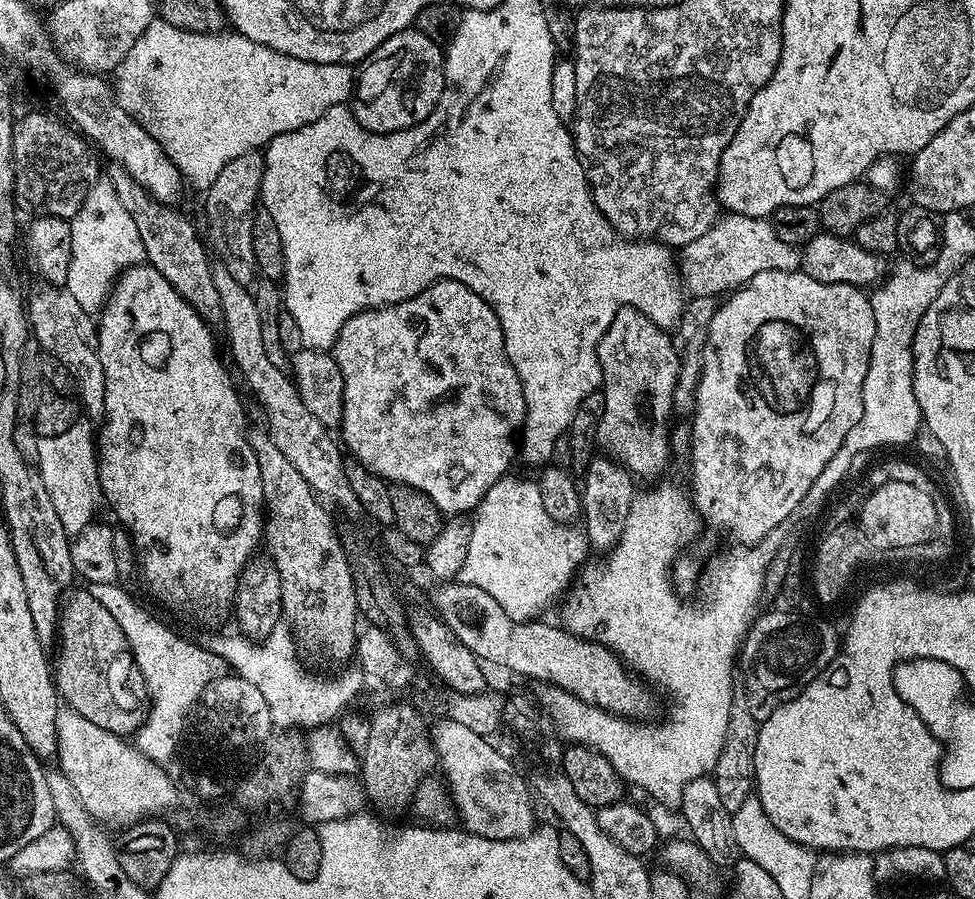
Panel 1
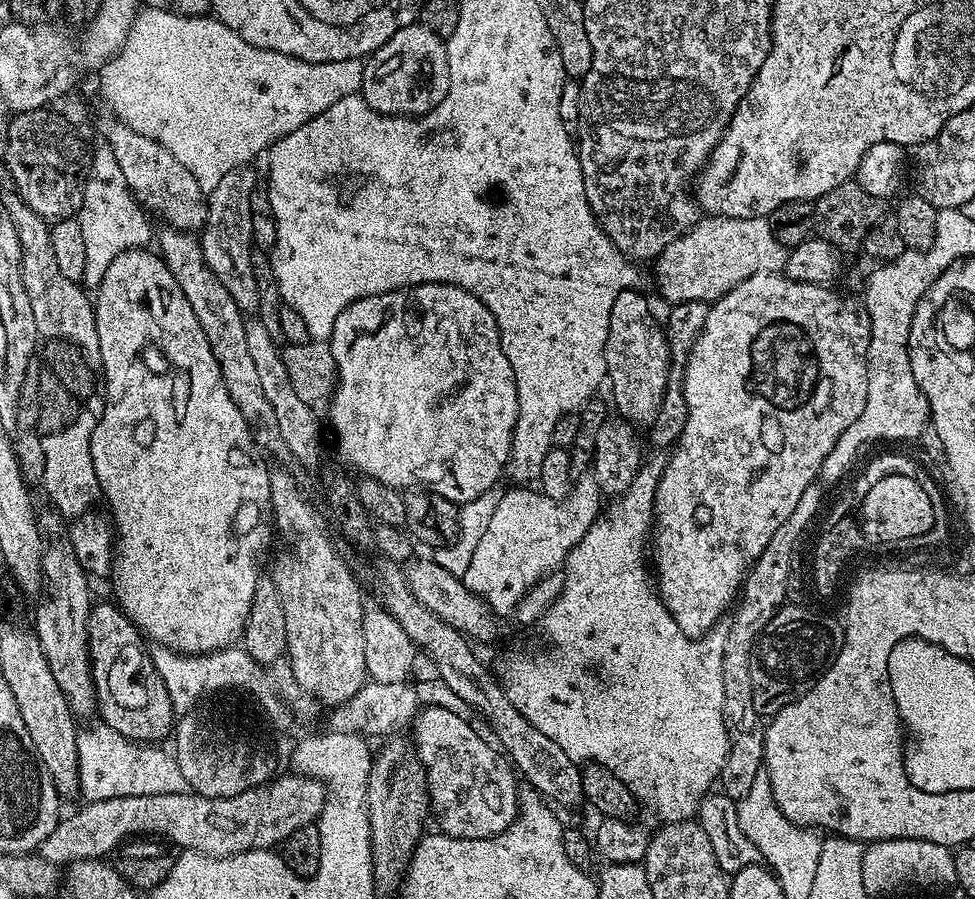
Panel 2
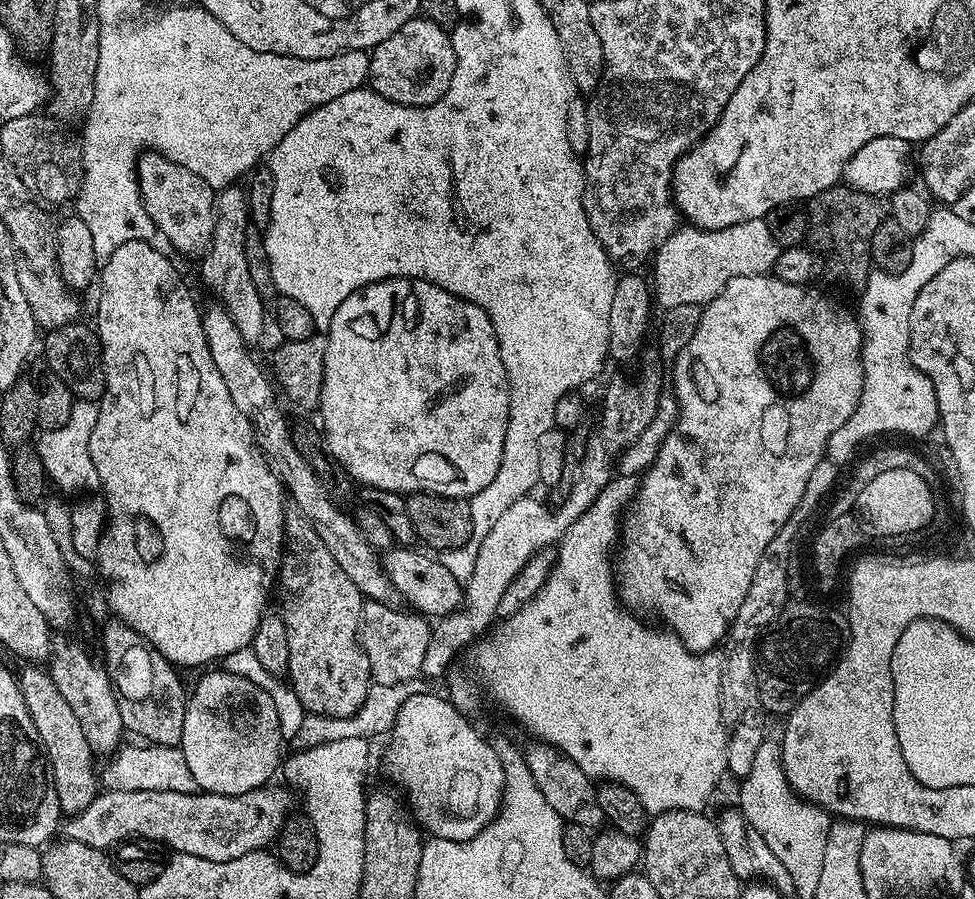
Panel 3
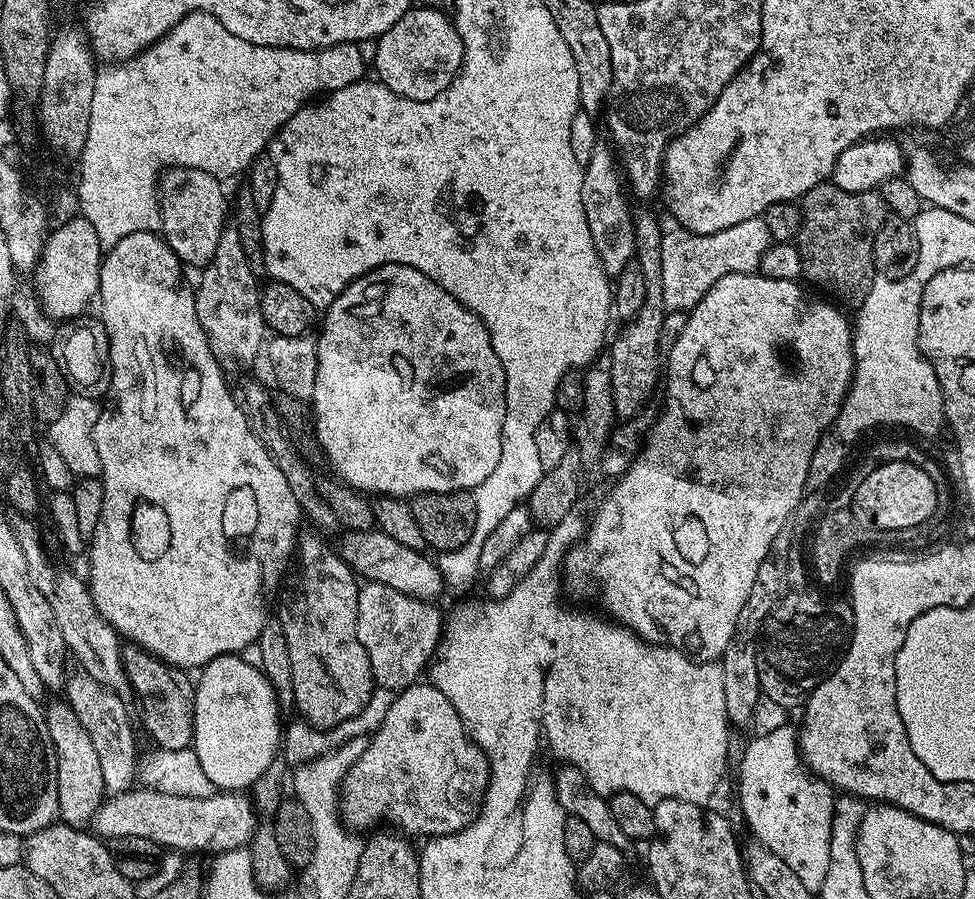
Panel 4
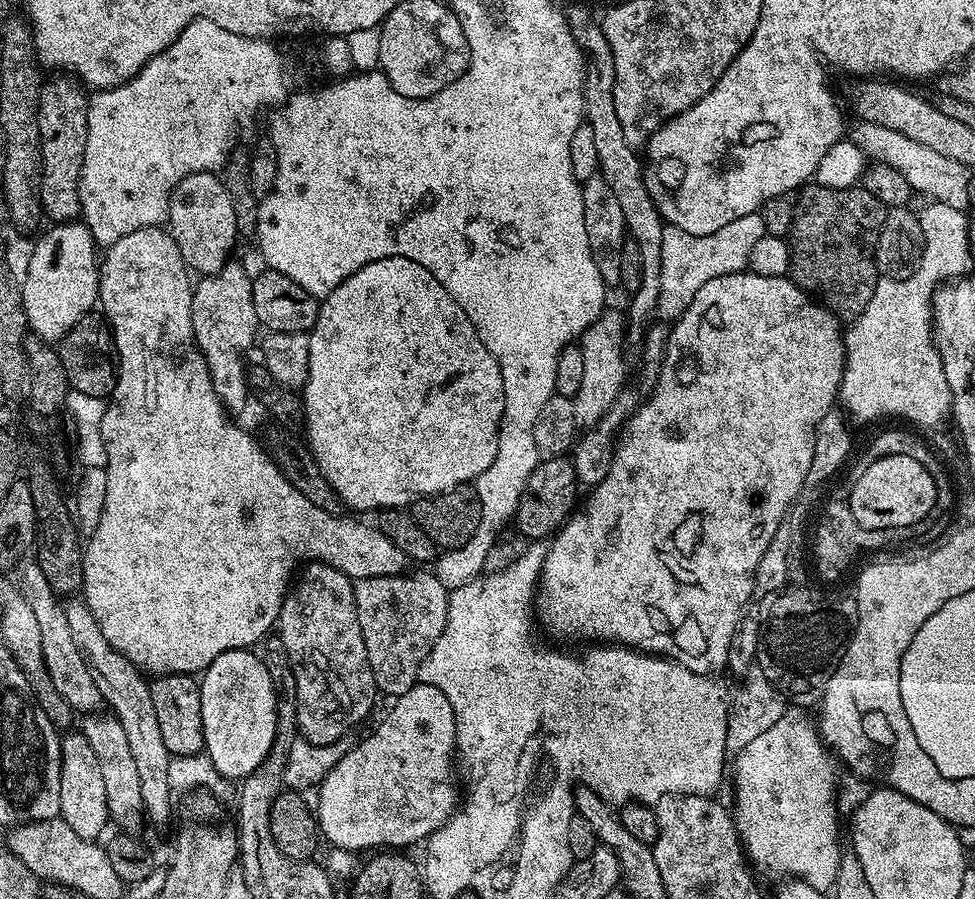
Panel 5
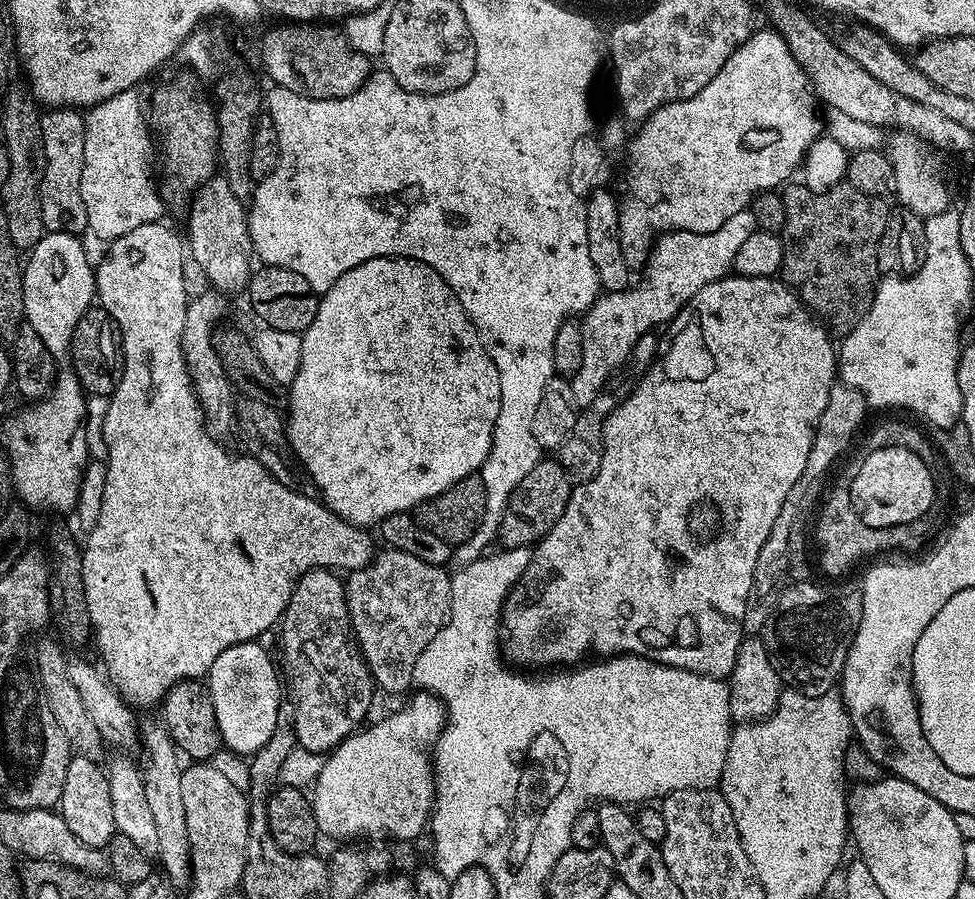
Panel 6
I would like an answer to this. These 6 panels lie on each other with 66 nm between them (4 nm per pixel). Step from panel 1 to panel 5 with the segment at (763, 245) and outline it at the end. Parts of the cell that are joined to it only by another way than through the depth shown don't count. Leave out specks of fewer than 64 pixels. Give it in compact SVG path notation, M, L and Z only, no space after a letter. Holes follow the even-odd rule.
M759 212L746 214L746 218L734 218L730 226L722 226L722 230L705 236L695 236L693 232L681 228L665 227L662 234L662 270L657 313L661 317L679 318L690 306L694 294L698 294L698 290L702 290L706 282L711 282L713 278L722 278L726 274L745 271L754 245L765 234Z

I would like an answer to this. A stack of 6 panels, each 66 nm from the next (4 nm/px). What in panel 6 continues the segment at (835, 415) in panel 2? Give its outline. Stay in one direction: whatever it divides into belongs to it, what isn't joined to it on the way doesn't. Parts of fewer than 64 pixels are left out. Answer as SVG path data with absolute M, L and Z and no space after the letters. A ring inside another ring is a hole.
M729 274L723 280L715 280L694 298L690 298L688 305L676 315L667 325L668 341L663 341L662 347L656 360L646 370L646 374L635 381L634 387L629 391L627 398L622 400L619 406L611 412L604 420L604 453L602 454L602 466L598 466L598 474L590 478L585 484L576 484L570 494L570 502L566 502L566 510L562 510L562 518L554 522L554 526L540 540L539 544L532 548L532 561L528 563L528 569L520 578L520 583L513 588L507 600L504 601L502 613L502 656L509 665L520 670L556 670L561 666L576 666L589 658L611 658L614 656L643 656L645 660L656 660L660 664L669 664L671 668L685 668L688 672L696 672L700 676L715 676L717 678L728 678L734 670L736 659L739 656L740 644L746 636L746 617L748 615L748 595L752 589L754 578L754 562L758 562L758 553L762 551L762 542L770 538L770 530L774 526L774 518L786 504L786 494L797 491L797 485L803 478L806 470L806 458L810 458L810 450L814 442L814 434L818 422L822 418L822 410L826 410L826 402L830 398L832 385L838 380L838 348L830 335L829 329L817 317L805 308L799 296L784 283L783 279L771 276L742 276Z

